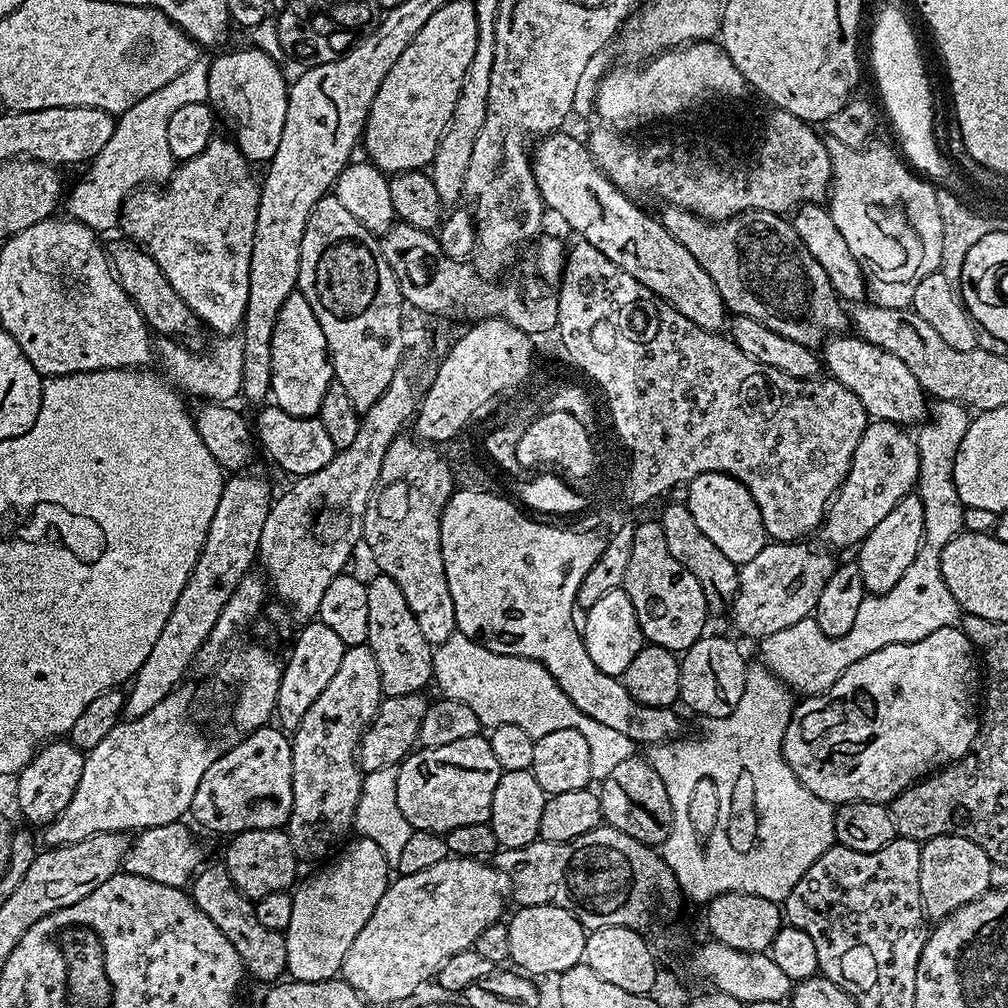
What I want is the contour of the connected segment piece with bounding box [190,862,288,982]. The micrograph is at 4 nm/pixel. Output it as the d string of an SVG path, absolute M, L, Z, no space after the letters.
M216 862L207 868L201 867L190 884L192 901L226 934L228 941L238 950L244 960L247 975L256 980L276 982L287 973L287 938L283 932L266 930L262 922L258 922L258 914L253 901L248 900L238 891L232 880L232 873L224 867L223 863Z

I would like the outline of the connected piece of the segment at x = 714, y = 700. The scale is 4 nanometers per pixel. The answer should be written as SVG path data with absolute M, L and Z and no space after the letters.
M705 634L679 657L679 662L681 705L685 704L690 711L708 720L726 718L738 706L738 698L742 698L746 687L749 665L744 664L744 656L734 641Z

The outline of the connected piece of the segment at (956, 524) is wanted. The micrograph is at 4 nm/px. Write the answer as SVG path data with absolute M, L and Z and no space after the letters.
M936 400L930 408L930 419L919 425L914 439L916 449L920 455L920 478L918 481L918 495L924 510L924 543L918 550L914 562L906 566L902 578L888 592L865 595L862 606L858 606L858 614L854 618L854 626L850 626L850 634L845 636L827 636L822 634L818 622L814 618L794 622L794 626L786 626L786 630L778 630L778 634L770 634L759 641L759 659L768 671L779 676L782 683L793 693L801 697L819 696L827 692L828 687L840 677L858 658L866 658L866 654L874 654L874 650L882 650L891 644L909 644L926 638L926 634L934 634L934 630L942 630L959 625L962 620L960 603L950 594L946 582L942 578L940 569L940 551L948 545L955 536L965 531L964 504L960 500L961 489L956 487L954 478L955 455L962 444L970 421L969 409L958 402Z

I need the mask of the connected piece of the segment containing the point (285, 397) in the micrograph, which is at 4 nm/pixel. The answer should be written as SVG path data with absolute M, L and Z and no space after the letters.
M299 290L291 292L286 302L282 302L282 308L278 310L270 342L270 366L270 396L275 407L286 410L286 414L294 414L298 418L319 417L322 398L334 382L332 357L328 355L326 334L322 334L322 326L318 326L318 318L310 302L306 302Z

